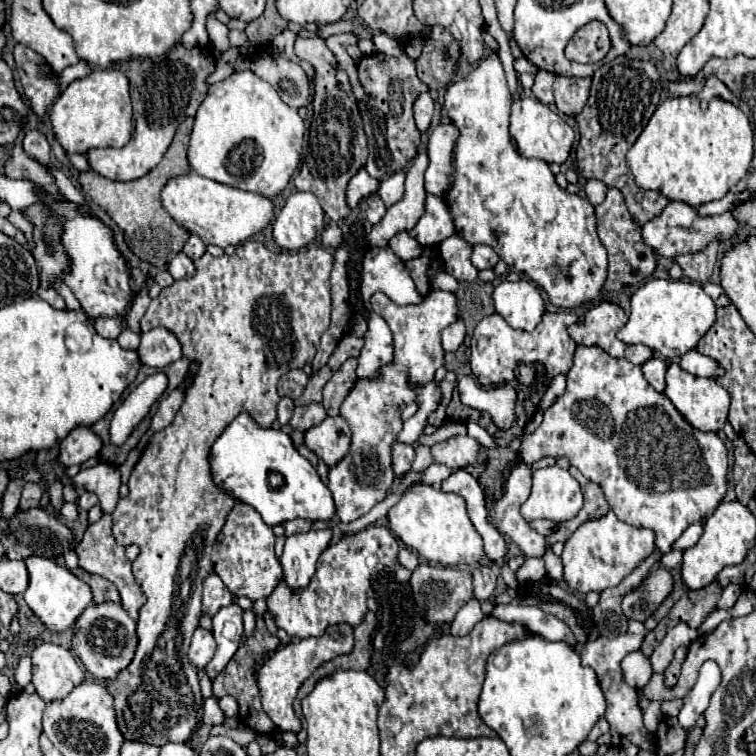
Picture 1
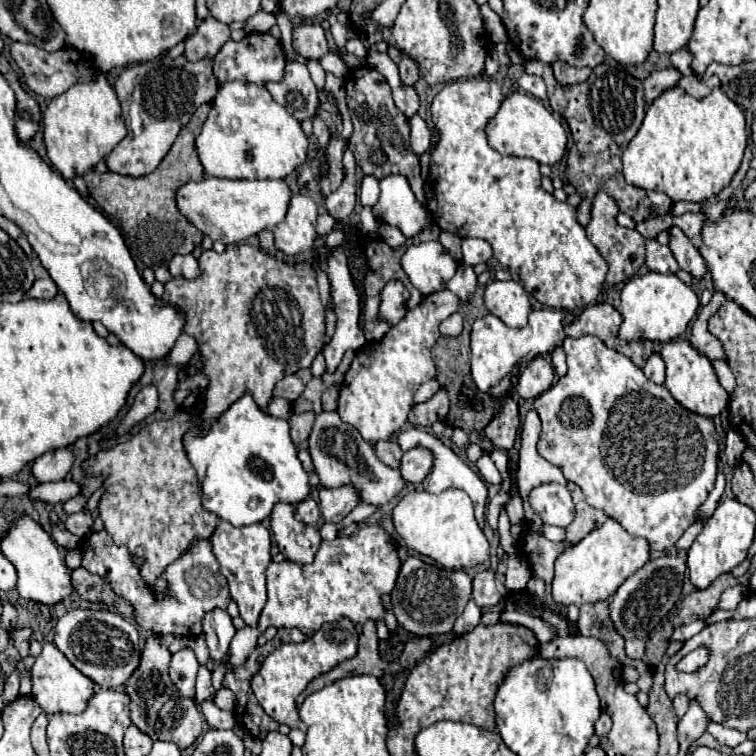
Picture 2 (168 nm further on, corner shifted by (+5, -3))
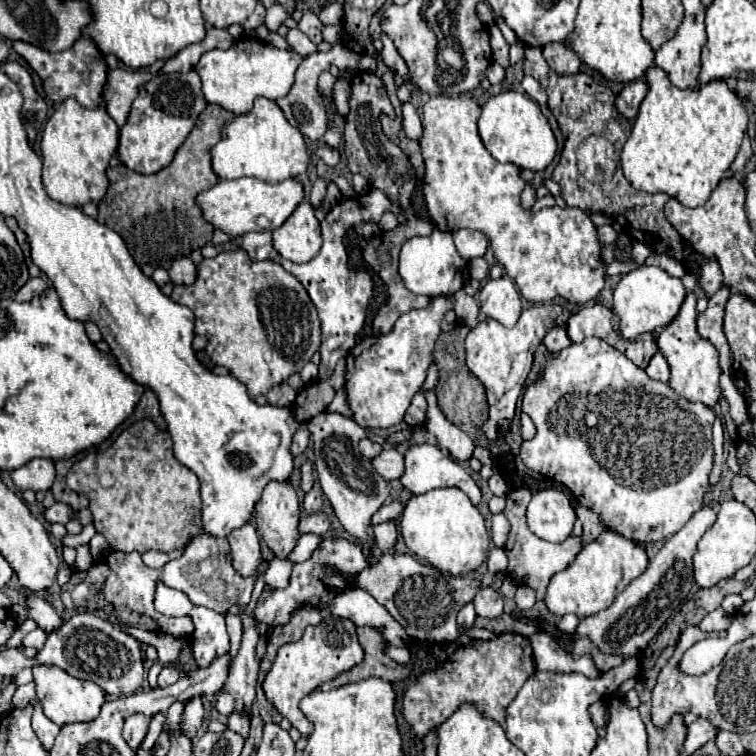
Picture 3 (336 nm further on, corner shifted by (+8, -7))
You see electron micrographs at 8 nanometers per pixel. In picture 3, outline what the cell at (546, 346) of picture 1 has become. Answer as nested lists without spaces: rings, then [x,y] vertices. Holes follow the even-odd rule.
[[[560,304],[532,306],[522,312],[522,316],[514,328],[504,328],[500,322],[486,318],[486,320],[478,322],[476,328],[470,330],[470,334],[466,336],[466,364],[468,364],[470,372],[486,388],[486,398],[488,398],[488,406],[490,406],[490,418],[482,426],[486,438],[504,440],[510,434],[516,402],[520,396],[520,392],[506,392],[506,380],[510,376],[514,356],[520,352],[526,352],[526,350],[536,350],[542,344],[546,332],[550,332],[554,326],[564,326],[568,322],[568,318],[570,318],[570,312]]]

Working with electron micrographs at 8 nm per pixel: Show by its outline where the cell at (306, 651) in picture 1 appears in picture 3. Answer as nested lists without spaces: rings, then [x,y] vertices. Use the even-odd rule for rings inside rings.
[[[328,614],[328,616],[324,616],[324,620],[318,626],[308,626],[304,636],[298,642],[284,644],[278,650],[276,660],[264,678],[262,690],[266,694],[266,700],[270,700],[270,704],[274,704],[274,708],[286,720],[290,720],[290,724],[294,728],[298,728],[298,732],[302,736],[308,736],[312,732],[312,724],[298,710],[298,702],[306,694],[310,694],[316,686],[330,682],[340,672],[346,672],[352,666],[356,666],[362,658],[364,658],[364,652],[358,644],[354,622]]]

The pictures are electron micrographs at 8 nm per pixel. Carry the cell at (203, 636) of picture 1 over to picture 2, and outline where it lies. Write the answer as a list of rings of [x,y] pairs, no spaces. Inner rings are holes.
[[[183,648],[173,654],[169,664],[169,678],[177,686],[179,694],[185,698],[195,696],[195,676],[197,676],[199,662],[191,648]]]

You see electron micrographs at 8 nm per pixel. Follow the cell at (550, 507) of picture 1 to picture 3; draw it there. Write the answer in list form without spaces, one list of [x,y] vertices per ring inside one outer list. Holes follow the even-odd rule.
[[[556,488],[536,492],[528,504],[526,516],[528,516],[528,528],[548,542],[566,540],[576,520],[568,496]]]

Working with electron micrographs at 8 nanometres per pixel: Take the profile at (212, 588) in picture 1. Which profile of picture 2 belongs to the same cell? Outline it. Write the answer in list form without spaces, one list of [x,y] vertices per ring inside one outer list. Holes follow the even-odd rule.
[[[105,530],[93,532],[83,542],[83,564],[81,566],[87,568],[89,572],[99,574],[117,596],[129,600],[135,608],[137,624],[143,630],[157,634],[157,636],[181,634],[181,636],[195,638],[201,634],[203,614],[213,608],[225,610],[227,604],[231,602],[229,584],[225,576],[219,572],[219,562],[213,554],[213,546],[209,538],[195,538],[191,548],[163,570],[161,578],[167,582],[167,590],[163,598],[157,598],[155,592],[145,584],[145,580],[139,574],[139,566],[133,562],[131,552],[125,546],[117,546]]]

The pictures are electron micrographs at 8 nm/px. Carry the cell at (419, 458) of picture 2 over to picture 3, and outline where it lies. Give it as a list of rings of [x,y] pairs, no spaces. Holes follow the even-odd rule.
[[[384,446],[382,454],[376,456],[372,460],[372,464],[374,464],[376,472],[382,478],[386,478],[388,482],[390,480],[400,480],[404,476],[404,456],[392,446]]]

